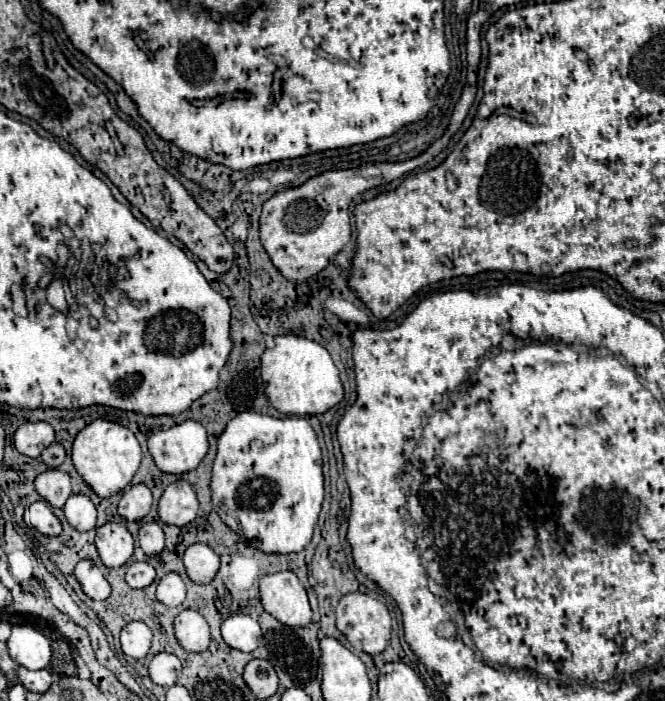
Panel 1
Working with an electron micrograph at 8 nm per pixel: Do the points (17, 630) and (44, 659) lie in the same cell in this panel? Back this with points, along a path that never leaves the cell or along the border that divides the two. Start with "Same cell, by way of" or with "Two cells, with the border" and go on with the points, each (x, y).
Same cell, by way of (30, 648)

